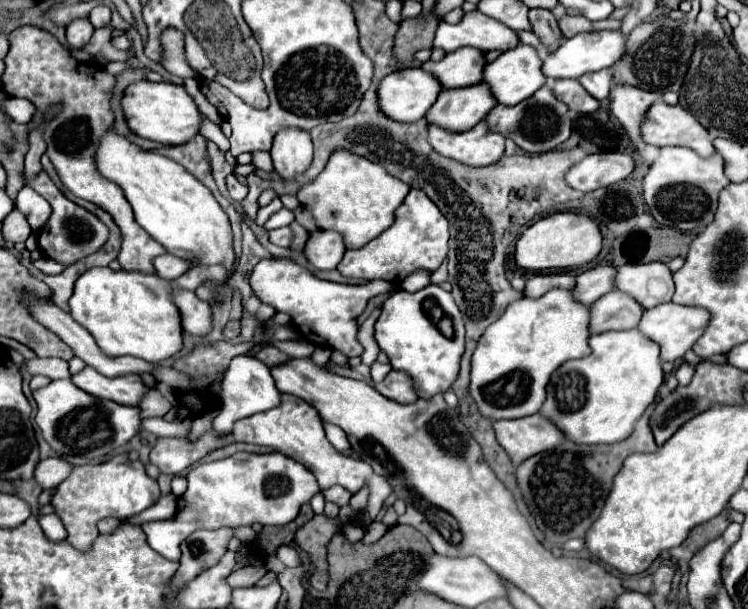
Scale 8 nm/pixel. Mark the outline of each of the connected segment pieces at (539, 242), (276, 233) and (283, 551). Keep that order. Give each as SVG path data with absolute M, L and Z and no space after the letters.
M552 213L530 225L516 241L516 263L522 269L574 269L590 263L602 251L602 233L598 223L578 213Z
M280 227L270 231L270 241L280 245L280 247L288 247L292 243L292 229L290 227Z
M282 546L278 549L276 555L287 567L292 568L301 565L300 553L295 548Z

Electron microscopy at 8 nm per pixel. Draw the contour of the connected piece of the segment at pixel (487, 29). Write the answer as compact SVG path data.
M470 11L464 13L464 17L456 25L442 19L438 23L432 47L442 49L444 53L452 53L464 45L476 47L480 51L506 51L514 49L518 43L520 41L516 31L480 11Z

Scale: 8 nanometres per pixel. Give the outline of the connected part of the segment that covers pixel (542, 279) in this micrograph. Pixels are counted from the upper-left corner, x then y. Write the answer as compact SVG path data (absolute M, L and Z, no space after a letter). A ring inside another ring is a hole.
M546 273L546 275L534 275L532 279L528 279L524 295L526 297L540 297L546 291L554 289L554 287L564 287L564 289L572 289L576 285L576 275L572 273Z

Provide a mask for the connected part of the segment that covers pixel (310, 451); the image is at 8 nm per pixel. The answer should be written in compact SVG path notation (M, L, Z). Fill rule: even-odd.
M284 393L282 403L278 407L236 421L234 429L232 429L232 437L234 437L234 443L256 443L256 445L272 447L272 449L300 461L306 469L310 469L316 475L322 491L332 485L342 485L350 493L356 493L360 487L364 487L364 483L368 483L368 487L370 487L368 513L372 517L372 521L378 517L384 499L392 493L392 487L386 481L386 477L376 475L366 461L346 457L332 447L332 443L324 435L324 425L322 425L318 411L312 405L308 405L306 401L302 401L300 397Z

